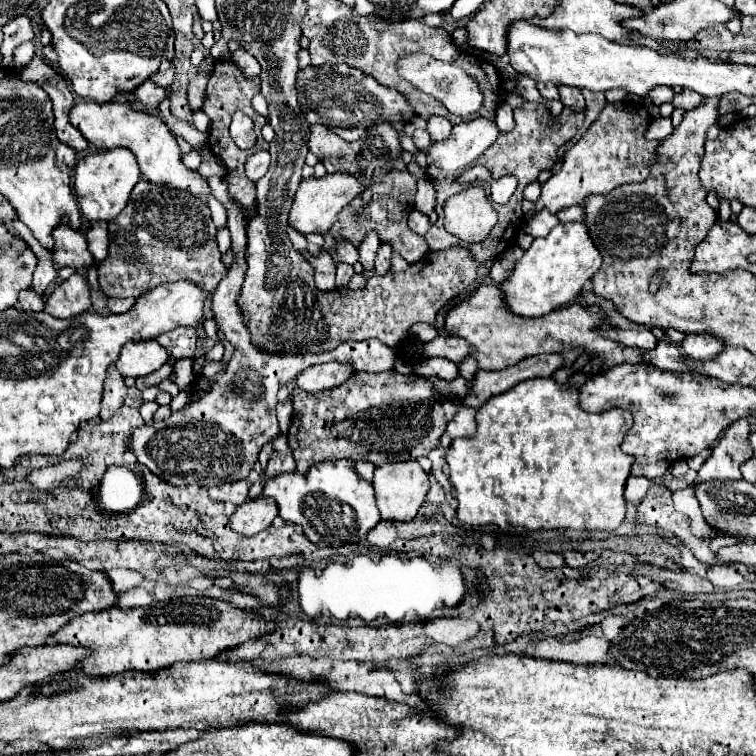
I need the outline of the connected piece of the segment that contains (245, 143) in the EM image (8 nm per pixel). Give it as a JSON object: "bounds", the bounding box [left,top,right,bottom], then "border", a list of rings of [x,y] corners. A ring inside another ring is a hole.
{"bounds":[229,111,256,149],"border":[[[237,111],[229,127],[230,137],[240,149],[252,149],[256,143],[256,133],[254,133],[254,123],[250,117]]]}

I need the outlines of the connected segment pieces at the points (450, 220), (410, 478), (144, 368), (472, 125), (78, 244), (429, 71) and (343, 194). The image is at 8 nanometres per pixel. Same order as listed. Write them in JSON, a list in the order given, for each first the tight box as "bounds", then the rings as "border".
[{"bounds":[444,187,498,243],"border":[[[470,187],[452,195],[444,205],[444,227],[464,243],[480,243],[498,221],[498,213],[482,187]]]},{"bounds":[372,461,430,523],"border":[[[408,461],[408,463],[384,463],[376,467],[372,487],[376,491],[376,503],[380,509],[380,517],[384,521],[408,523],[416,517],[420,505],[424,503],[430,483],[428,483],[428,475],[422,471],[418,461]]]},{"bounds":[116,341,166,377],"border":[[[130,341],[120,351],[116,369],[124,377],[142,377],[160,369],[166,359],[166,349],[156,341]]]},{"bounds":[414,117,498,175],"border":[[[476,117],[468,123],[460,123],[460,125],[454,125],[452,129],[452,135],[444,141],[432,141],[430,147],[426,149],[420,149],[414,153],[414,161],[418,163],[420,171],[424,175],[430,175],[430,169],[440,169],[440,171],[448,171],[448,173],[456,173],[464,167],[468,167],[476,157],[480,157],[498,137],[498,129],[494,125],[494,121],[490,119],[484,119],[484,117]]]},{"bounds":[54,225,94,275],"border":[[[60,225],[54,231],[56,249],[54,249],[54,267],[72,267],[76,273],[86,275],[86,271],[94,265],[94,257],[86,249],[86,237],[82,231],[74,231],[68,225]]]},{"bounds":[398,53,484,117],"border":[[[414,53],[414,55],[406,55],[398,61],[398,71],[400,71],[400,77],[410,81],[420,91],[430,93],[436,99],[440,99],[450,113],[466,117],[466,113],[476,113],[476,111],[482,109],[484,95],[482,95],[478,83],[462,67],[436,61],[430,55],[424,55],[424,53]]]},{"bounds":[288,171,370,235],"border":[[[336,171],[336,173],[326,173],[322,179],[302,179],[296,197],[292,201],[290,207],[290,215],[288,215],[288,225],[294,227],[296,231],[300,231],[302,235],[308,233],[328,233],[328,229],[332,227],[332,223],[336,221],[336,215],[340,213],[342,207],[346,207],[356,195],[362,195],[362,199],[366,199],[370,195],[370,189],[364,189],[356,177],[352,177],[350,173],[344,171]]]}]

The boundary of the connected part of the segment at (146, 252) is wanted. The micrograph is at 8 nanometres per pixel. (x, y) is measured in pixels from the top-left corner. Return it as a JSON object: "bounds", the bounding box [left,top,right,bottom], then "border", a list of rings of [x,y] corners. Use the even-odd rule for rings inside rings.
{"bounds":[96,181,228,297],"border":[[[138,181],[130,193],[128,205],[122,209],[118,217],[108,221],[108,237],[108,257],[96,263],[100,287],[108,297],[138,297],[154,289],[156,285],[180,279],[190,279],[198,285],[204,285],[204,289],[212,293],[228,271],[220,259],[216,227],[212,223],[208,205],[194,199],[190,193],[172,189],[168,185],[152,185],[150,181]]]}

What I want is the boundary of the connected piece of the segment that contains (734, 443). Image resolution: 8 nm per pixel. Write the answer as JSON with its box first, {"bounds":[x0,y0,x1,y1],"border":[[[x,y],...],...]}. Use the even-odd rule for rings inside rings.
{"bounds":[696,419,752,485],"border":[[[746,419],[734,421],[722,441],[712,449],[710,459],[700,467],[696,485],[700,481],[728,481],[728,479],[742,479],[740,465],[748,461],[752,455],[748,451],[748,435],[750,427]]]}

